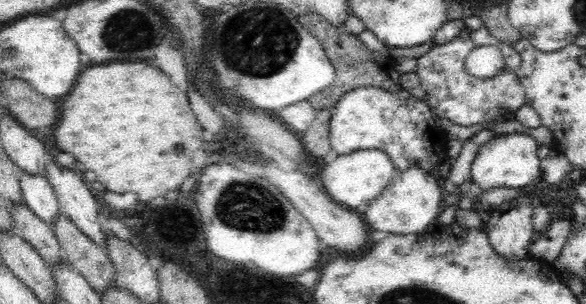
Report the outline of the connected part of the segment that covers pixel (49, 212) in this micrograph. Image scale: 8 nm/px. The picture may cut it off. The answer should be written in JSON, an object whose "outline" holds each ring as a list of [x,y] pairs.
{"outline":[[[21,172],[19,184],[26,205],[35,213],[35,216],[52,227],[60,210],[57,195],[49,184],[48,178],[40,174]]]}

